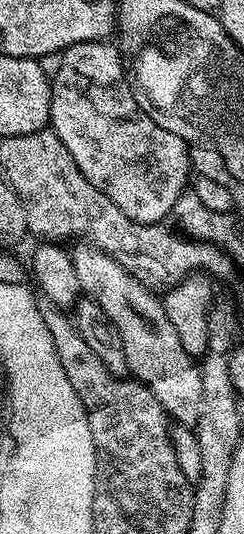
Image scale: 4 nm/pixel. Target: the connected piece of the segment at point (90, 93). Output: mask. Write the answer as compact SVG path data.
M89 40L63 51L60 70L50 81L49 127L58 135L60 142L68 146L72 162L80 166L80 174L84 174L84 178L88 178L100 194L108 194L108 198L112 198L112 202L116 202L116 206L120 206L120 210L136 222L161 224L182 193L187 191L192 176L190 148L185 140L152 122L148 113L138 105L138 97L130 87L124 67L123 53L115 45L114 48L106 40Z

